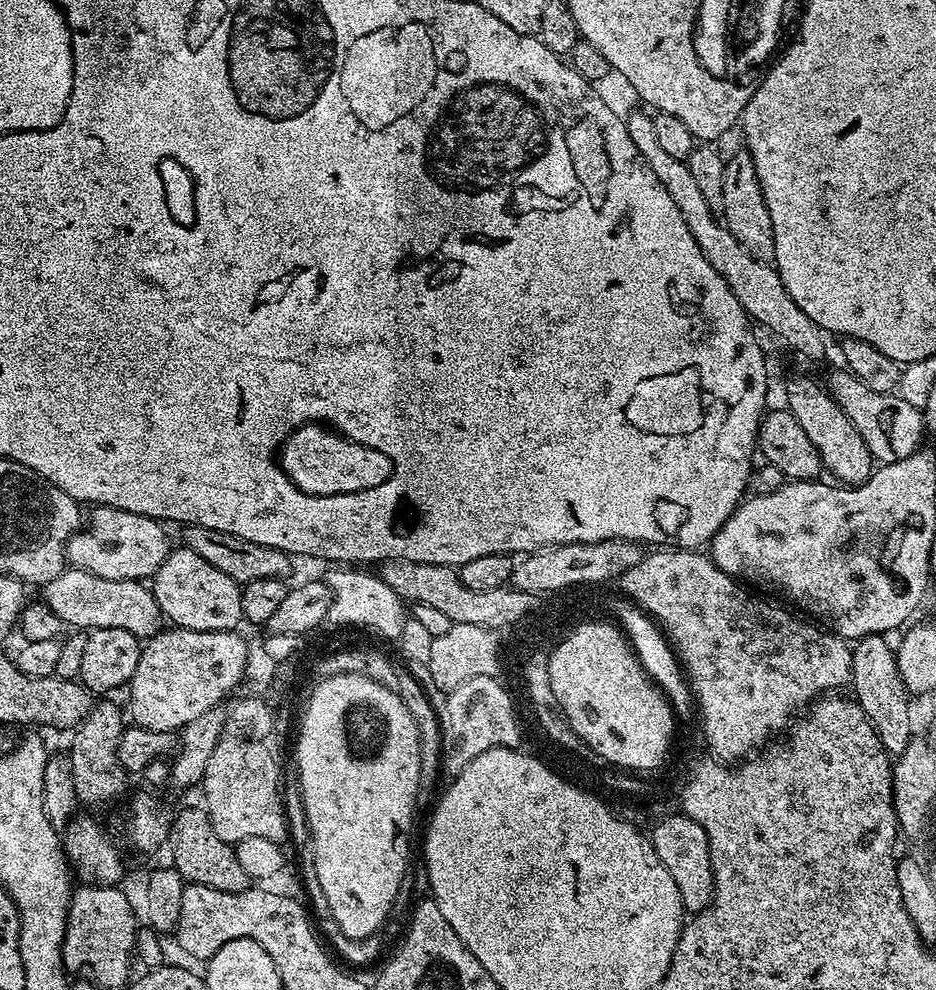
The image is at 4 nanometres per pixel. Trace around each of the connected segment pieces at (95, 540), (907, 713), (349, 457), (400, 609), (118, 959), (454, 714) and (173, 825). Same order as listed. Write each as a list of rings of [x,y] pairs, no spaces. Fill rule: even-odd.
[[[96,506],[91,509],[92,517],[87,517],[86,526],[81,527],[68,539],[66,560],[71,567],[78,570],[86,570],[90,574],[98,574],[98,578],[114,578],[115,580],[139,580],[147,581],[155,576],[156,572],[166,562],[170,551],[168,536],[164,533],[165,525],[159,520],[153,520],[150,516],[134,514],[121,508],[105,508]]]
[[[882,634],[860,637],[851,645],[851,650],[850,688],[856,691],[854,699],[876,727],[876,733],[884,749],[897,758],[906,750],[907,744],[914,737],[914,731],[912,731],[912,704],[908,701],[910,693],[900,677],[896,652],[890,646],[886,646],[886,638]]]
[[[318,422],[305,424],[293,431],[281,445],[278,462],[296,488],[311,496],[326,498],[374,489],[388,481],[393,472],[393,462],[388,455],[354,443],[351,437]]]
[[[332,568],[324,581],[332,592],[332,602],[327,621],[338,626],[360,626],[370,628],[384,638],[396,640],[404,626],[408,614],[405,603],[396,595],[377,573],[360,568]]]
[[[85,883],[85,888],[77,887],[72,893],[72,904],[68,907],[68,929],[64,935],[64,966],[69,973],[87,970],[92,964],[96,968],[124,968],[127,964],[130,968],[134,964],[136,950],[136,912],[128,901],[128,896],[123,892],[123,887],[111,884]]]
[[[479,676],[478,678],[470,678],[466,682],[462,682],[462,686],[458,686],[451,693],[452,696],[443,705],[438,708],[440,717],[440,731],[446,737],[447,743],[453,744],[456,748],[450,746],[443,749],[442,768],[445,773],[455,774],[464,769],[474,757],[482,754],[490,748],[499,748],[501,746],[516,746],[521,742],[520,728],[516,725],[516,704],[512,701],[512,696],[499,684],[496,676]]]
[[[203,807],[184,808],[176,816],[173,815],[169,823],[168,850],[172,852],[173,868],[189,884],[214,886],[214,890],[226,890],[227,892],[241,892],[250,886],[250,877],[246,874],[246,870],[242,870],[236,857],[235,847],[222,838],[218,838],[218,834],[214,834],[214,826]]]

